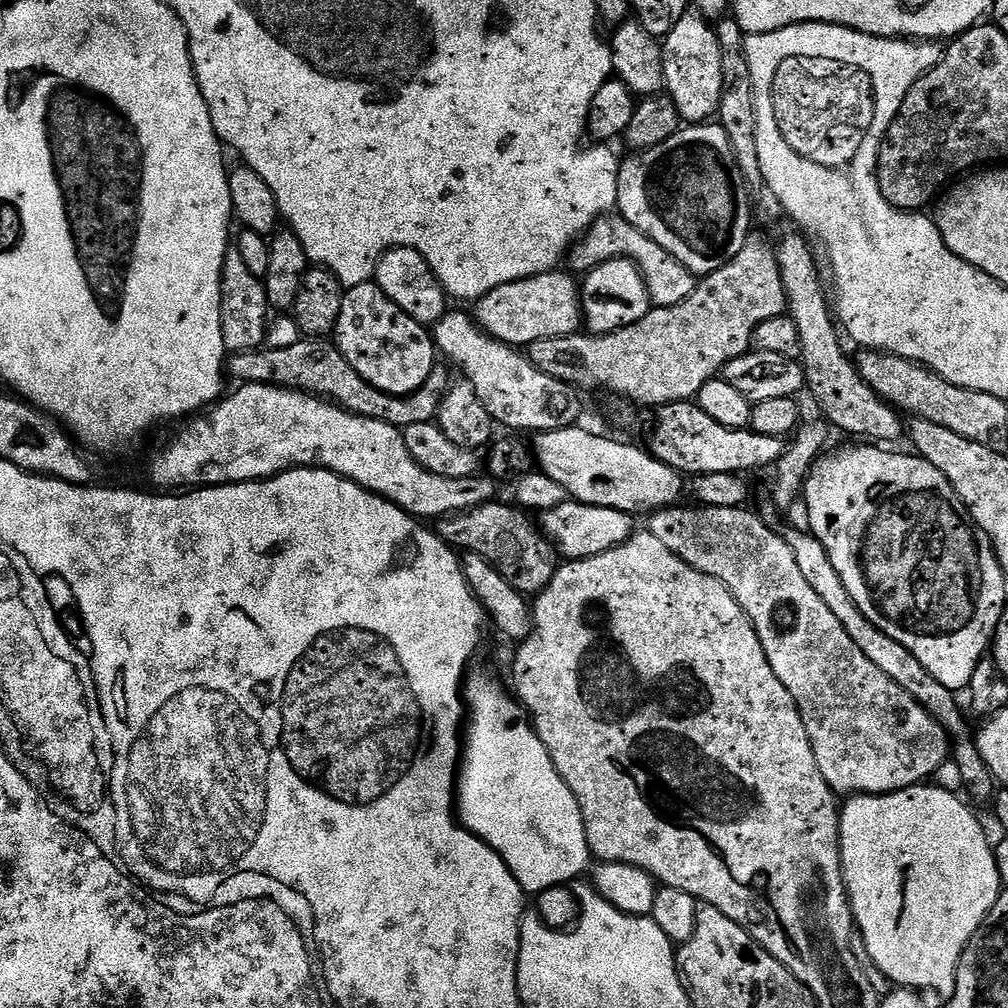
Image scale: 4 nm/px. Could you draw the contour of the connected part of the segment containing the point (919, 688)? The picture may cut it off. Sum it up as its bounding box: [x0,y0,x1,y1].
[782,526,998,801]

